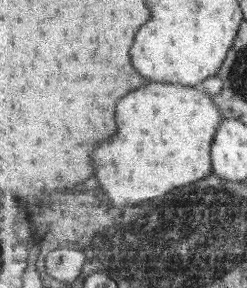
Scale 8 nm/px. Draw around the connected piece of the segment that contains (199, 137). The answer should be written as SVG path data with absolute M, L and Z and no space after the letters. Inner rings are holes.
M147 82L139 91L133 91L131 95L125 95L123 101L119 101L119 115L117 115L117 123L119 123L119 131L115 137L107 140L107 143L99 143L97 149L93 151L93 161L95 161L95 177L99 181L99 185L103 187L103 191L107 191L107 195L111 195L113 203L117 205L133 203L141 203L143 199L155 199L155 197L163 197L167 193L171 193L175 187L183 187L189 183L195 183L200 179L207 178L213 174L211 145L217 133L219 124L226 116L223 115L211 96L200 87L185 86L181 84Z

